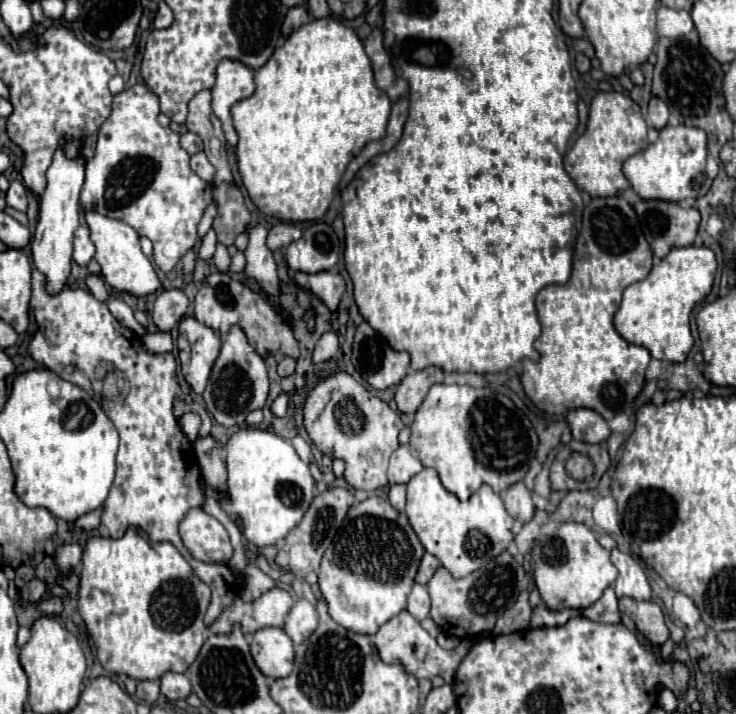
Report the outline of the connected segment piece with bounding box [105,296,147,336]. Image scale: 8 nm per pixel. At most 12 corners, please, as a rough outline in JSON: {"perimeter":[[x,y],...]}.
{"perimeter":[[115,296],[107,298],[111,314],[129,330],[147,330],[133,318],[133,310]]}

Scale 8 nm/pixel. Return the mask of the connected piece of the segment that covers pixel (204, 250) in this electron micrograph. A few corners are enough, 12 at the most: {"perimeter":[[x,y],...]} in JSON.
{"perimeter":[[211,228],[202,240],[199,257],[213,257],[217,236]]}

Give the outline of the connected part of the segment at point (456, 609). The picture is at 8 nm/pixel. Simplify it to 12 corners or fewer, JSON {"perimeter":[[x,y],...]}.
{"perimeter":[[509,552],[459,580],[437,568],[431,618],[445,634],[493,630],[517,602]]}

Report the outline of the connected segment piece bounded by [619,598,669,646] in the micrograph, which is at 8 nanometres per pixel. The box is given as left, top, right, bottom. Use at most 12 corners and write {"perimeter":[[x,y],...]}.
{"perimeter":[[621,598],[619,606],[635,620],[651,644],[669,640],[661,608],[653,600]]}

